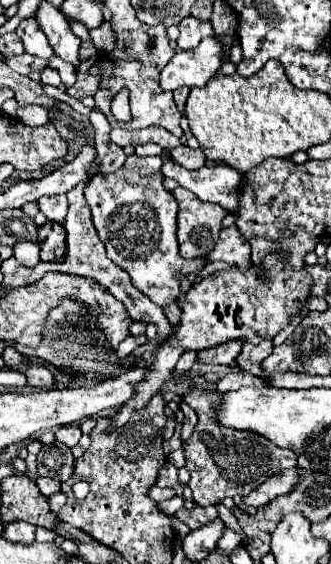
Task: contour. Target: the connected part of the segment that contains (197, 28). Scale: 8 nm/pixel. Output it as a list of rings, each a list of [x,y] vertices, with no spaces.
[[[194,16],[182,18],[182,22],[178,24],[178,28],[180,28],[180,38],[178,38],[178,48],[180,48],[180,50],[196,48],[202,38],[214,36],[214,30],[212,30],[210,22],[198,20],[198,18],[194,18]]]

